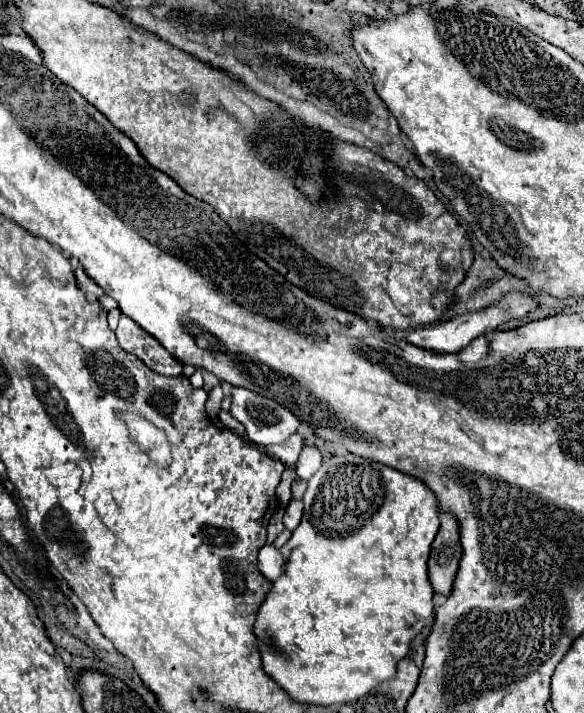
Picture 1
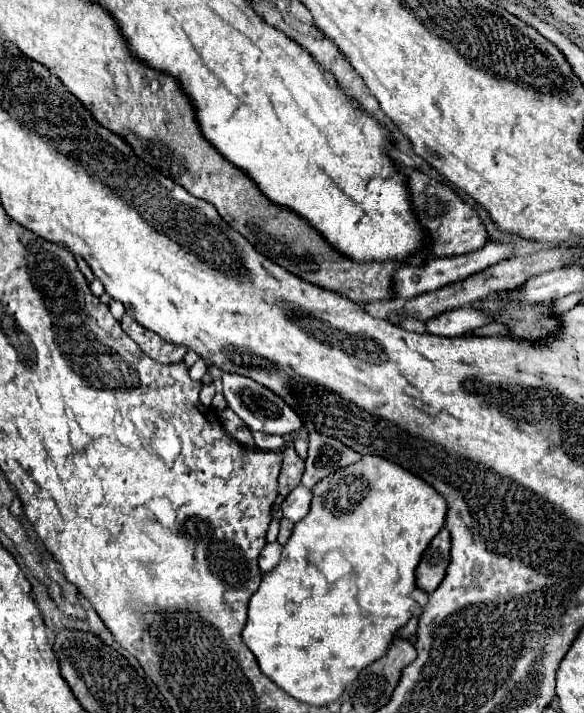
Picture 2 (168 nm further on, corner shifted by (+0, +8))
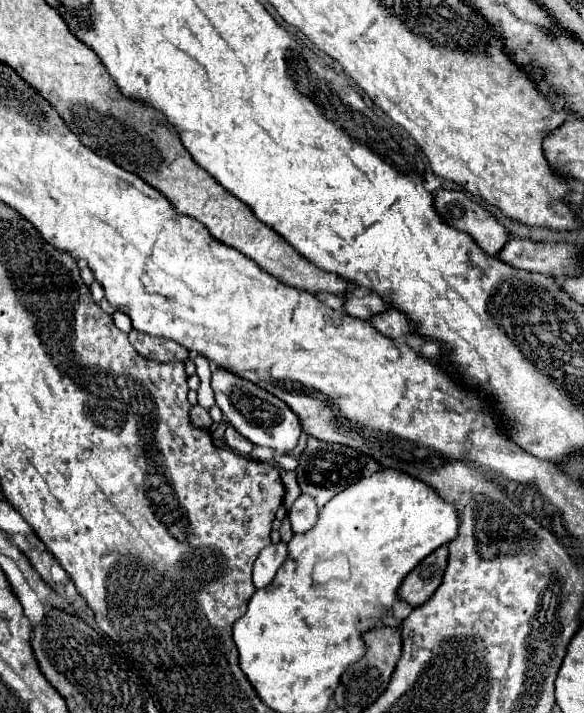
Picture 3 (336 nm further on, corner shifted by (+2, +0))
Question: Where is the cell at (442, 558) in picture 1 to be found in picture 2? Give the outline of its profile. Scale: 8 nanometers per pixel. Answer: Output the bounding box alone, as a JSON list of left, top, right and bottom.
[416,527,450,593]

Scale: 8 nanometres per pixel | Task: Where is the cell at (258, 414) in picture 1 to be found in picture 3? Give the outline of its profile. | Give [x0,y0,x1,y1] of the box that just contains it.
[212,367,302,453]

